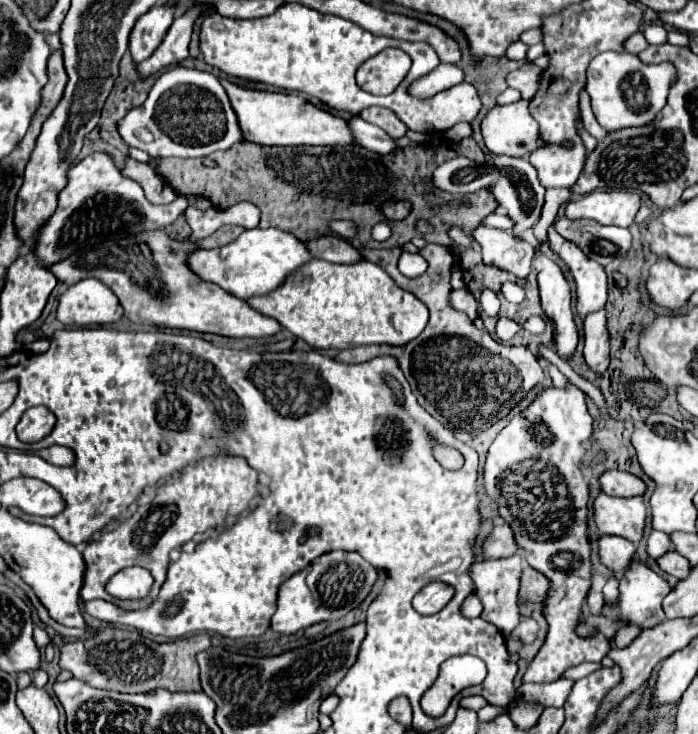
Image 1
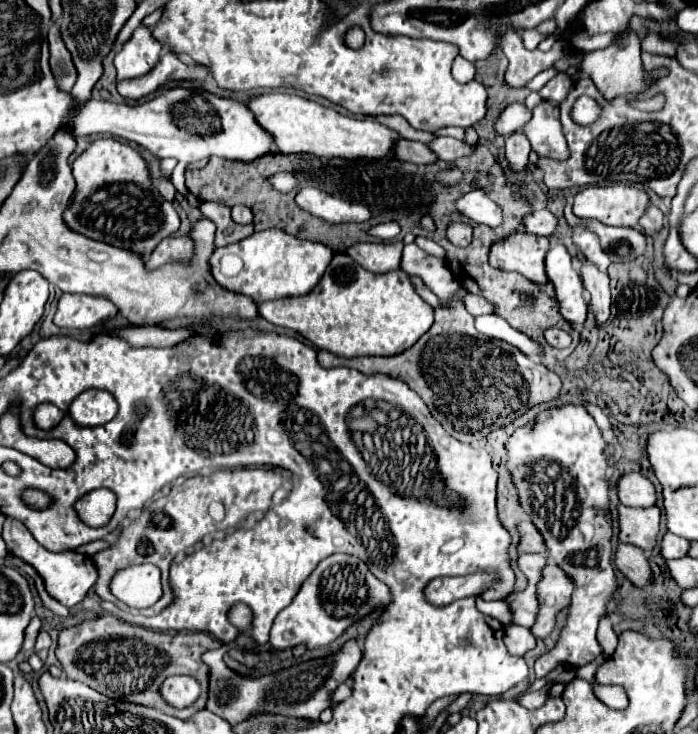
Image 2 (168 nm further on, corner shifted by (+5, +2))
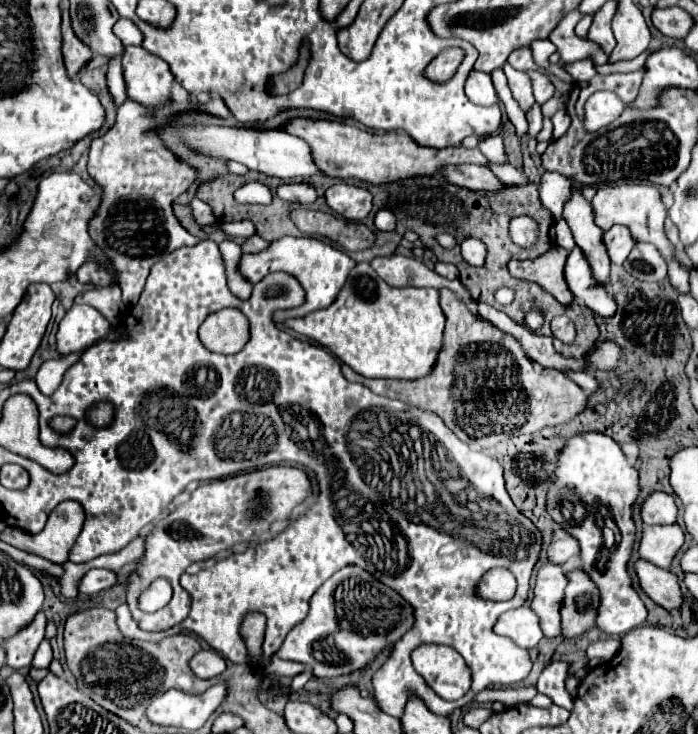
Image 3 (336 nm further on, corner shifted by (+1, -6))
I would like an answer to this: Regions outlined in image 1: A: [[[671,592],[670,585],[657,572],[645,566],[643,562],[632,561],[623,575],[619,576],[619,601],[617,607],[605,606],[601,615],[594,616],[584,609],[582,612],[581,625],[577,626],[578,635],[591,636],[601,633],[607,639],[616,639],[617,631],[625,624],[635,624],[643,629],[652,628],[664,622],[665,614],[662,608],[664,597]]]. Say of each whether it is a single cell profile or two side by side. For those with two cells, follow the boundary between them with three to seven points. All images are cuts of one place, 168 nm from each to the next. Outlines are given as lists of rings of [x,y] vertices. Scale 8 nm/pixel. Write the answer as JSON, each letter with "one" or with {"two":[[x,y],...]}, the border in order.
{"A":"one"}

